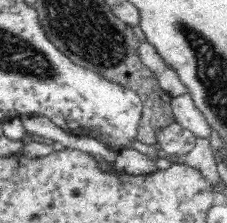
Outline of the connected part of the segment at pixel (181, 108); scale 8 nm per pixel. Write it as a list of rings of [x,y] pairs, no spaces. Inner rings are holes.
[[[190,94],[172,97],[171,104],[176,123],[190,130],[197,138],[209,138],[211,127],[205,120],[204,114],[196,107]]]

